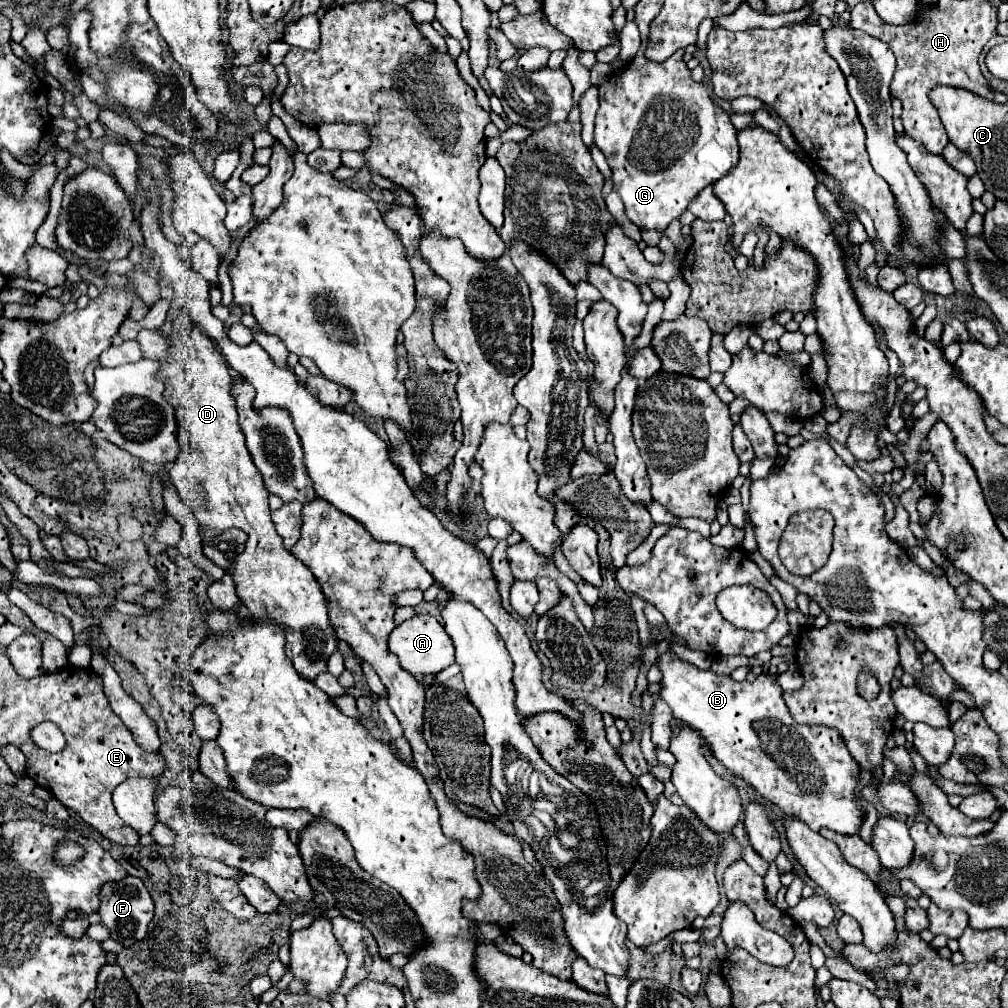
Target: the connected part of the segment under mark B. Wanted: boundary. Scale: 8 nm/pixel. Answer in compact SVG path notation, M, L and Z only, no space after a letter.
M666 650L658 656L658 668L662 672L660 698L670 706L678 720L684 720L702 734L712 754L726 768L742 776L786 816L804 820L814 832L818 832L822 826L840 834L858 832L862 824L862 808L854 802L854 770L860 766L852 760L844 740L836 730L826 726L800 726L792 720L774 676L760 674L754 682L736 682L730 676L718 676L712 670L700 670L698 666L678 658L672 650Z

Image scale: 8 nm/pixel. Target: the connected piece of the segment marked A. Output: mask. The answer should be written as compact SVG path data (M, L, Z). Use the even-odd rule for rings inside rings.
M418 614L390 632L388 648L400 660L400 666L410 672L412 676L428 676L438 674L440 670L448 668L454 662L454 644L452 638L446 634L444 626L430 614Z

